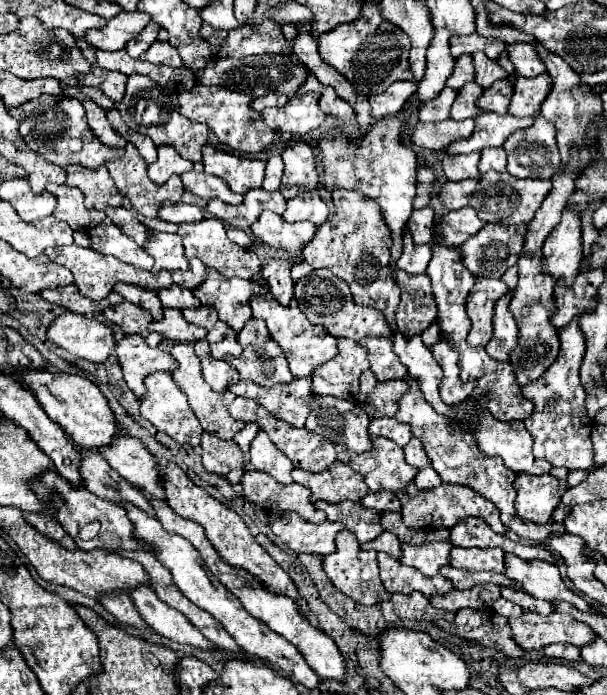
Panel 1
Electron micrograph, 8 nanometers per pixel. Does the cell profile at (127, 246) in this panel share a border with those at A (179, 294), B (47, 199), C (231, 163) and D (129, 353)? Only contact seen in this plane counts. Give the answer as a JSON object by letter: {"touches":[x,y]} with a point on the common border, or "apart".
{"A":"apart","B":"apart","C":"apart","D":"apart"}

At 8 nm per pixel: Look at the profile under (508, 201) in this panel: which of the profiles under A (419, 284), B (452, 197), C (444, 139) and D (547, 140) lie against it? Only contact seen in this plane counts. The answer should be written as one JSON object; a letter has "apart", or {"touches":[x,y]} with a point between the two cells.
{"A":"apart","B":{"touches":[475,191]},"C":"apart","D":{"touches":[527,177]}}

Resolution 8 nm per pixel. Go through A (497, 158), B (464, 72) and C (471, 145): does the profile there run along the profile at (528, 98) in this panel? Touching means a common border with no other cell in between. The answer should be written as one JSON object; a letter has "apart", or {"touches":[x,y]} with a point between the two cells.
{"A":"apart","B":"apart","C":{"touches":[519,117]}}

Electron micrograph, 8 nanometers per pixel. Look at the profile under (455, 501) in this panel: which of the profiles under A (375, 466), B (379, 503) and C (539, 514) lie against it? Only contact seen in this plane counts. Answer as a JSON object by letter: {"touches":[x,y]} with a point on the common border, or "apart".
{"A":{"touches":[404,486]},"B":{"touches":[399,500]},"C":"apart"}

